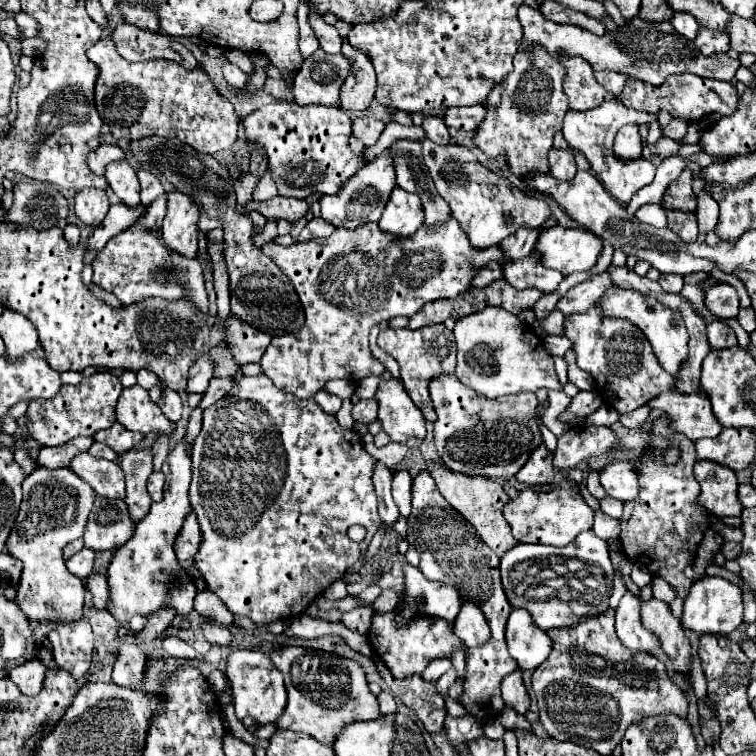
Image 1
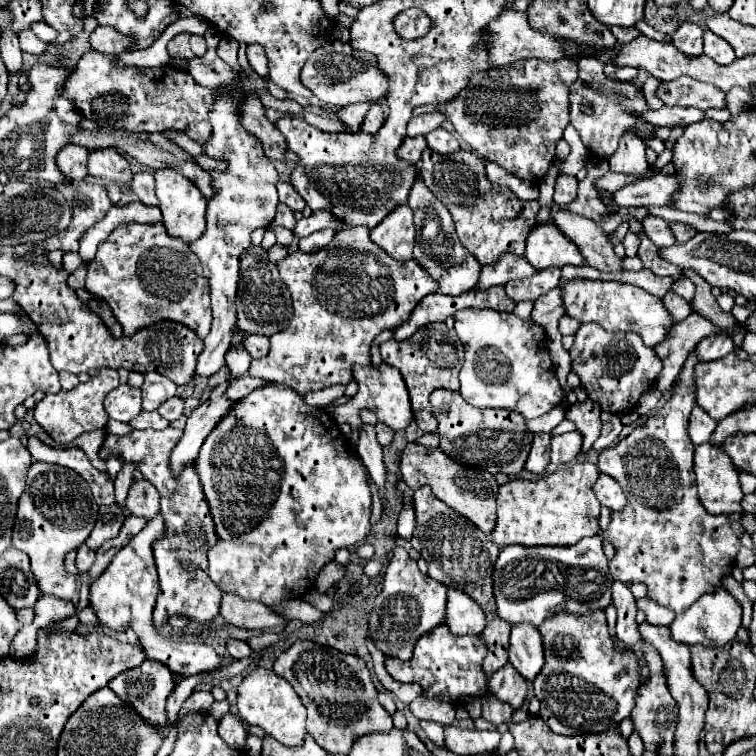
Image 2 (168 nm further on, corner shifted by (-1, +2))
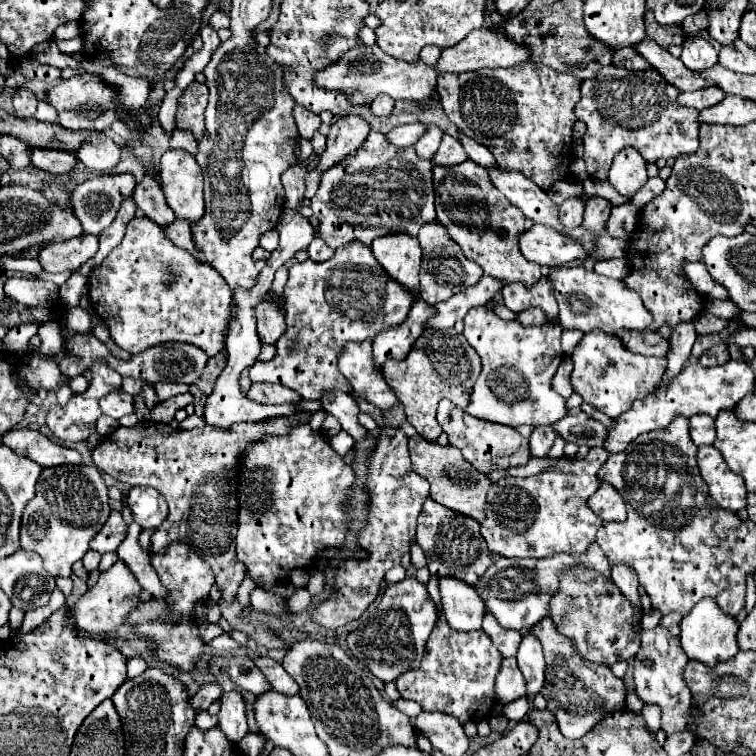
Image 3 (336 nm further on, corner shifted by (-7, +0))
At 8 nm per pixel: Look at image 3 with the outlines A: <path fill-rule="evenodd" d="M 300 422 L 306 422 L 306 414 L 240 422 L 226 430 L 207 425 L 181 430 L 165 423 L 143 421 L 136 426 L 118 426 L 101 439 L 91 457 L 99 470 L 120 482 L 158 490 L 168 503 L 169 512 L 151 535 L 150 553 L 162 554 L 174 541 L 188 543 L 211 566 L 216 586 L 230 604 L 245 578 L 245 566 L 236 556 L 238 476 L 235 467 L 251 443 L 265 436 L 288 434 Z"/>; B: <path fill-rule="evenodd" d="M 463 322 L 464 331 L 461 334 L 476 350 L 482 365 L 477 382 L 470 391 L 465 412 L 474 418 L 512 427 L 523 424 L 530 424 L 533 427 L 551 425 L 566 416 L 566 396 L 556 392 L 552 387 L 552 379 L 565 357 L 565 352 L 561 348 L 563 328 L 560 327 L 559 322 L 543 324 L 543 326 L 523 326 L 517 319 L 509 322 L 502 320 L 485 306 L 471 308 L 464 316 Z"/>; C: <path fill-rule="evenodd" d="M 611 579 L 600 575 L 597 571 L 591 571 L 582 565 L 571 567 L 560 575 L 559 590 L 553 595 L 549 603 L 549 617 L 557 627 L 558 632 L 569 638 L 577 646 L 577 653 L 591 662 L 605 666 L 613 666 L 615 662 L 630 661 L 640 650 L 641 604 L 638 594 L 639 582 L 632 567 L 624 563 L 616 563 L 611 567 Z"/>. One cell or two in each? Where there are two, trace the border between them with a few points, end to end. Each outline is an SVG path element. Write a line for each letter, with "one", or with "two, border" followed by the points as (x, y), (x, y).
A: one
B: one
C: two, border (610, 579), (630, 604), (640, 613)

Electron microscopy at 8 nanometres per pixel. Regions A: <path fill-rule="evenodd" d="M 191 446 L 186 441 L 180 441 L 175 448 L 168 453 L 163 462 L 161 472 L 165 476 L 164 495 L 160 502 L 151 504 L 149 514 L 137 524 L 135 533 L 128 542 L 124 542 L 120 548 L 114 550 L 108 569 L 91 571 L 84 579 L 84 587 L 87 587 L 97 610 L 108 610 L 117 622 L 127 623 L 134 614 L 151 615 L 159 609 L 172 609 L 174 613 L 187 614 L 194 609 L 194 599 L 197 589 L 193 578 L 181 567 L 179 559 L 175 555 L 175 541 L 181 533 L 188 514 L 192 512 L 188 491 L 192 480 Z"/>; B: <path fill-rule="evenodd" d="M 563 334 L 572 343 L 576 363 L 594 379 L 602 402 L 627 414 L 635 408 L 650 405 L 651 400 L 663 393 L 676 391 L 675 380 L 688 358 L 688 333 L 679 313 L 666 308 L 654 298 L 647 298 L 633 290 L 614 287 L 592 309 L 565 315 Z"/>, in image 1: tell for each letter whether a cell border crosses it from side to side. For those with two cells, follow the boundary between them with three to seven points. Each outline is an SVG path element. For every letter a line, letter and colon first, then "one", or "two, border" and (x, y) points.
A: two, border (106, 569), (109, 587), (108, 609)
B: two, border (595, 305), (605, 316), (622, 317), (632, 321), (650, 343), (658, 364), (676, 378)

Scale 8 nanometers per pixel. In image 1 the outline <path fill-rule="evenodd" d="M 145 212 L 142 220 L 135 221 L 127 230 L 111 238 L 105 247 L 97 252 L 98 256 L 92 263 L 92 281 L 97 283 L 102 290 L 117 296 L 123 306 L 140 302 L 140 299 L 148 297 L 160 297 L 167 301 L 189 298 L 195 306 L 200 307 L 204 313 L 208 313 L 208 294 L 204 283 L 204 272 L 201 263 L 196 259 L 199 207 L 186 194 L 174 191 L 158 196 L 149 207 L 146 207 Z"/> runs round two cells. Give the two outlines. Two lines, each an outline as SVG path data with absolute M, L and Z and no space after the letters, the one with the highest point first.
M179 191L168 194L167 212L161 225L162 242L181 257L198 256L199 207Z
M168 194L158 196L149 207L145 217L135 221L127 230L111 238L98 251L92 263L92 281L102 290L117 296L121 305L127 306L148 297L160 297L167 301L189 298L208 313L208 298L204 283L204 272L197 259L181 257L162 242L161 225L167 212Z

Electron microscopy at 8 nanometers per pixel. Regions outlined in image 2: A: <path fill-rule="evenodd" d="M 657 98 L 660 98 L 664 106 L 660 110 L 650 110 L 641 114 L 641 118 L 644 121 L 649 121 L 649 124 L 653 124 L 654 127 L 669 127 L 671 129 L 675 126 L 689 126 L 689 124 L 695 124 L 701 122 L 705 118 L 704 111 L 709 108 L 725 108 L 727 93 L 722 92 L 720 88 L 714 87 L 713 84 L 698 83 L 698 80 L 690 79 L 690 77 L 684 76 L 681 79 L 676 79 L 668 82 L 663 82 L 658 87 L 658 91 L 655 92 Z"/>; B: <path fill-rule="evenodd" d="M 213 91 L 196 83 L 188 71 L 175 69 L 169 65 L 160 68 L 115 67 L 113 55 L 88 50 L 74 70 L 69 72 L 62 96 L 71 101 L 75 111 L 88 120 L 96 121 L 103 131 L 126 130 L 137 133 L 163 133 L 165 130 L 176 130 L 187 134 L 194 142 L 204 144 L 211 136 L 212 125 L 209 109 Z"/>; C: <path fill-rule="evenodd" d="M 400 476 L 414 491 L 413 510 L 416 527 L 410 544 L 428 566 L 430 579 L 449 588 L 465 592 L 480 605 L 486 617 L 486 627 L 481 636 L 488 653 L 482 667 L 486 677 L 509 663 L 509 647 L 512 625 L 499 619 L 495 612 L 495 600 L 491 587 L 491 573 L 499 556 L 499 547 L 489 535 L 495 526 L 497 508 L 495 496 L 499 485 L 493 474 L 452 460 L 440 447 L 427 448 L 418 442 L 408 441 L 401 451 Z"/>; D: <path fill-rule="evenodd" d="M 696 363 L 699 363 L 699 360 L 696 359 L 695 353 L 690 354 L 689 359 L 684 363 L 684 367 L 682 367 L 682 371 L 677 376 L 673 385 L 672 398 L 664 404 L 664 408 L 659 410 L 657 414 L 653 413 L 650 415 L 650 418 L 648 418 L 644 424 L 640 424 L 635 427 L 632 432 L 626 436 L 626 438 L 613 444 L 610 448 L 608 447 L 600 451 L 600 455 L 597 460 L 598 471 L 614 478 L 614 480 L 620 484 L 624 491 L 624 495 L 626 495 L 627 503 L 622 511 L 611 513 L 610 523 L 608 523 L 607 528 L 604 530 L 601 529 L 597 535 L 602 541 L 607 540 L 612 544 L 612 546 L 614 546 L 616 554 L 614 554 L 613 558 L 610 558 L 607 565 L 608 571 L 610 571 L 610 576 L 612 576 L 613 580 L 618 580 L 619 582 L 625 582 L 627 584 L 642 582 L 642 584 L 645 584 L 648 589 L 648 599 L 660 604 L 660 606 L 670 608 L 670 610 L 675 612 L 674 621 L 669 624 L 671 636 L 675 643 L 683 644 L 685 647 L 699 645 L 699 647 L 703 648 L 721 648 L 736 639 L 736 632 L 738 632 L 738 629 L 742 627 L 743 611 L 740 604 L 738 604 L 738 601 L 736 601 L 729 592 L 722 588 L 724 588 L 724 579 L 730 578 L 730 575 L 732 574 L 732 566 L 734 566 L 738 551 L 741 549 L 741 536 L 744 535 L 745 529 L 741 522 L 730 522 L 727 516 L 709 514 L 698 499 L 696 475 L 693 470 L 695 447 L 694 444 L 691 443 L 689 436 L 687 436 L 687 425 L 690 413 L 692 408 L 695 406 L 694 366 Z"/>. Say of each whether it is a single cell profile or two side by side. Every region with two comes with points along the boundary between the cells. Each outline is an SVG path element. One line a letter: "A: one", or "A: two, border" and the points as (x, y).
A: two, border (665, 105), (693, 106), (703, 111)
B: one
C: two, border (414, 491), (418, 487), (426, 485), (438, 499), (461, 513), (488, 535)
D: two, border (722, 589), (718, 589), (713, 594), (700, 595), (684, 611), (675, 615)

